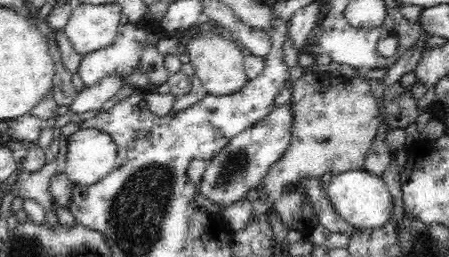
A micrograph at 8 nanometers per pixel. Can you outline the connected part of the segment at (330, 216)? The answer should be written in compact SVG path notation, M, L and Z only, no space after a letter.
M321 177L317 179L307 179L305 183L303 183L303 188L305 188L305 192L307 192L306 199L312 205L312 210L315 215L317 215L317 219L319 224L324 225L330 232L341 232L347 233L350 237L352 233L355 233L357 230L356 227L353 227L350 223L347 223L335 210L333 204L329 201L329 196L326 194L326 189L321 186Z

